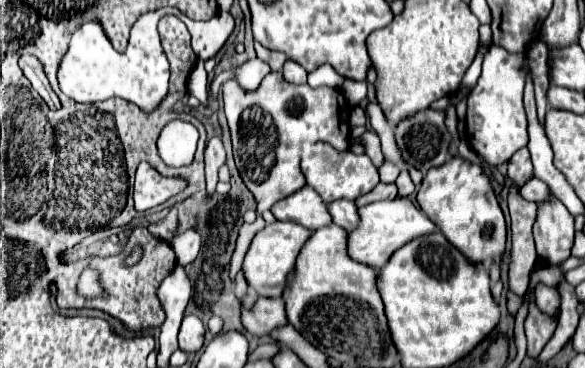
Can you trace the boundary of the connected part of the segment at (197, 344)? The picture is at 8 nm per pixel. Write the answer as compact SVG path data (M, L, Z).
M184 316L182 328L178 334L180 350L184 352L198 352L204 344L204 324L198 316Z

